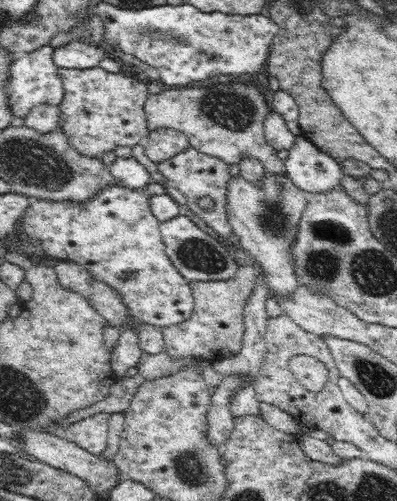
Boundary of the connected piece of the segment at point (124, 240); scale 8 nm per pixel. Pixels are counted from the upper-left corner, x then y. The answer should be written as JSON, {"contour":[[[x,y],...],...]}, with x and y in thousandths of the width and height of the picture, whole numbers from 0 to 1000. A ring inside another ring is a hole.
{"contour":[[[292,365],[262,373],[252,383],[244,383],[232,397],[217,399],[214,403],[181,403],[166,399],[139,403],[131,399],[91,397],[83,401],[81,409],[65,417],[58,433],[45,443],[45,449],[53,451],[53,459],[60,463],[60,469],[68,469],[71,477],[78,477],[78,485],[98,487],[98,499],[108,501],[111,509],[131,511],[131,517],[144,517],[146,523],[184,521],[186,525],[204,529],[222,545],[232,547],[232,553],[242,557],[242,561],[254,561],[262,569],[285,577],[302,591],[307,609],[320,617],[325,643],[312,647],[312,653],[307,653],[307,667],[300,671],[297,683],[292,685],[285,701],[277,703],[277,731],[285,735],[285,741],[297,752],[310,752],[327,737],[343,739],[348,725],[353,725],[353,717],[358,717],[358,709],[365,705],[355,697],[355,673],[350,673],[355,665],[350,663],[350,657],[345,657],[350,651],[378,649],[388,655],[413,659],[416,655],[448,651],[448,647],[463,645],[463,641],[484,629],[489,617],[489,595],[479,563],[474,563],[441,535],[433,519],[423,513],[423,507],[418,507],[418,491],[413,491],[408,467],[403,465],[403,445],[380,423],[375,391],[363,387],[358,381],[332,379],[317,371],[307,371],[302,365]]]}

